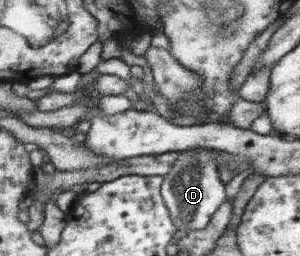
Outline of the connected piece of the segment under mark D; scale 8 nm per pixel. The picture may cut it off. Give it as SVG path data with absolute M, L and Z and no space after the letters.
M205 147L177 151L177 161L169 166L160 186L160 196L177 230L193 231L205 227L212 213L223 203L225 187L217 177L217 169L211 153Z

